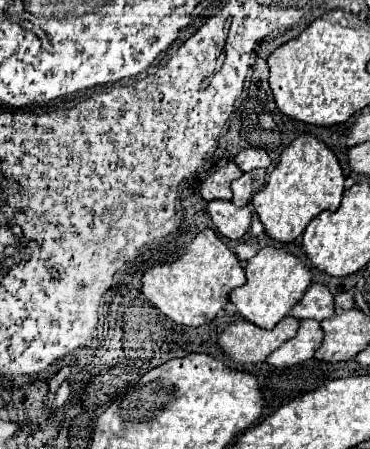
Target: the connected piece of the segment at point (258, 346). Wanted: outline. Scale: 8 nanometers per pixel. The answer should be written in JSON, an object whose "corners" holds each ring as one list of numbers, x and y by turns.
{"corners":[[293,317,281,319,281,323,277,323,277,327,269,331,237,319,221,331,217,345,235,363,263,363,269,353,273,353,285,341,293,339,297,327,299,321,295,321]]}

